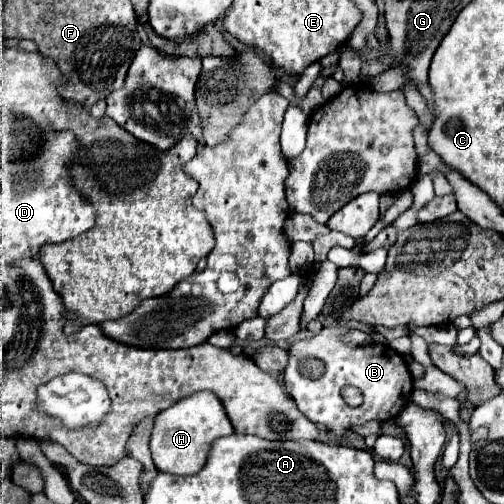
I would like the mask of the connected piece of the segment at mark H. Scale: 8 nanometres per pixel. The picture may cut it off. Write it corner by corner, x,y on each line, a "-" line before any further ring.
201,391
183,397
173,407
155,415
151,431
151,453
155,467
171,475
191,475
197,473
207,461
207,453
215,439
235,433
221,401
211,391

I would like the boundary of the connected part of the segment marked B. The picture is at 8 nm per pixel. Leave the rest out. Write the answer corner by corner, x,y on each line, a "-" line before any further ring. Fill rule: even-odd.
337,323
323,327
315,337
295,341
289,349
289,363
283,375
285,389
295,399
299,411
313,423
321,425
331,437
341,437
351,427
369,423
369,419
393,419
397,411
411,401
413,393
413,377
405,359
389,345
345,343
343,335
349,329
347,323
-
345,385
361,389
363,403
359,407
349,407
341,397

